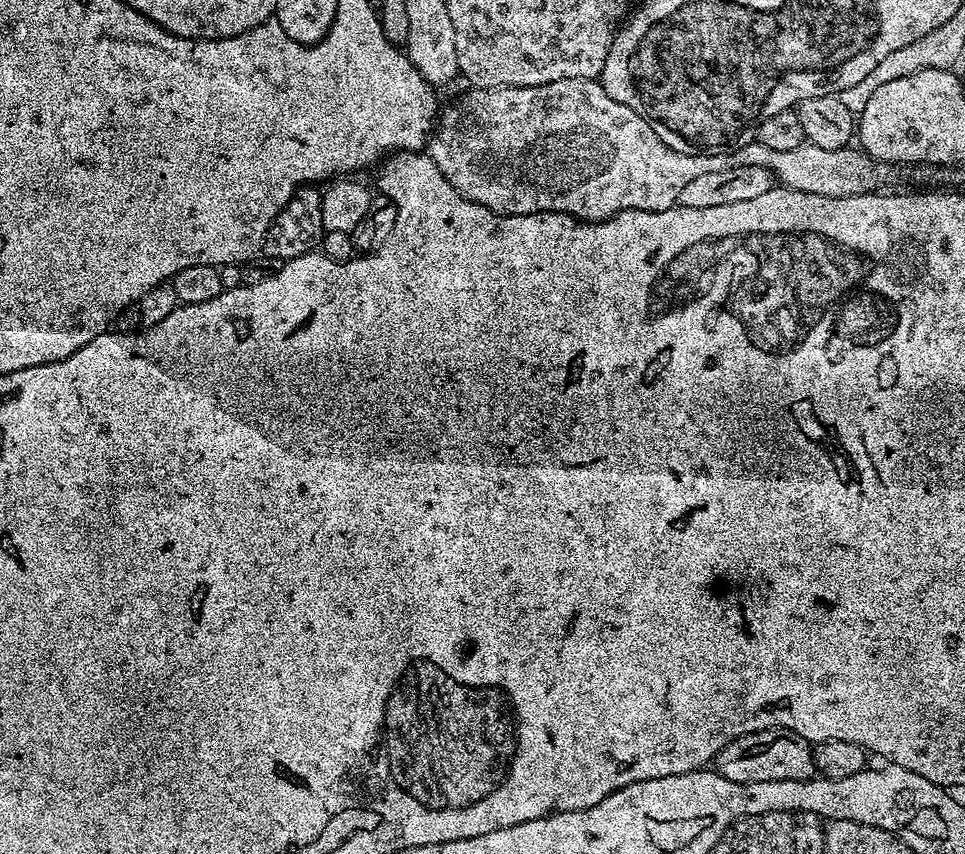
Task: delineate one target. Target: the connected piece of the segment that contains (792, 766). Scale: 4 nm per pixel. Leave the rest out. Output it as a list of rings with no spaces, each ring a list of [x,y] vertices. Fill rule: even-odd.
[[[767,728],[757,732],[747,732],[734,742],[726,742],[718,750],[714,761],[714,771],[722,778],[739,784],[758,782],[782,782],[783,780],[811,780],[817,775],[814,762],[814,748],[806,738],[785,728]]]

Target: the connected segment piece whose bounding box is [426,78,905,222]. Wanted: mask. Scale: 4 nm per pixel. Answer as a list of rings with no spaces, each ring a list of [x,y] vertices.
[[[566,78],[558,82],[550,82],[542,86],[526,86],[525,88],[473,88],[467,89],[465,96],[460,96],[448,109],[439,113],[434,125],[434,131],[428,138],[426,145],[426,155],[432,159],[434,166],[442,170],[446,182],[458,190],[466,198],[494,210],[500,216],[525,216],[526,214],[538,214],[539,212],[565,212],[574,217],[575,220],[585,222],[595,222],[598,220],[608,220],[611,216],[617,216],[619,212],[625,212],[631,208],[646,210],[647,212],[661,212],[667,208],[677,207],[682,189],[694,178],[702,174],[711,174],[714,170],[730,170],[733,166],[762,166],[772,172],[773,177],[783,187],[793,188],[795,192],[805,192],[806,194],[822,194],[823,196],[870,196],[883,193],[885,190],[892,190],[896,183],[903,178],[905,169],[898,164],[887,164],[884,160],[873,160],[867,152],[856,146],[849,146],[842,150],[822,150],[822,146],[814,146],[810,143],[800,144],[794,150],[770,150],[770,146],[762,146],[758,143],[747,144],[733,152],[726,154],[710,154],[709,156],[691,156],[682,154],[678,150],[670,150],[658,134],[630,106],[622,106],[622,102],[614,102],[610,94],[606,94],[604,85],[599,79],[587,80],[586,78]]]

